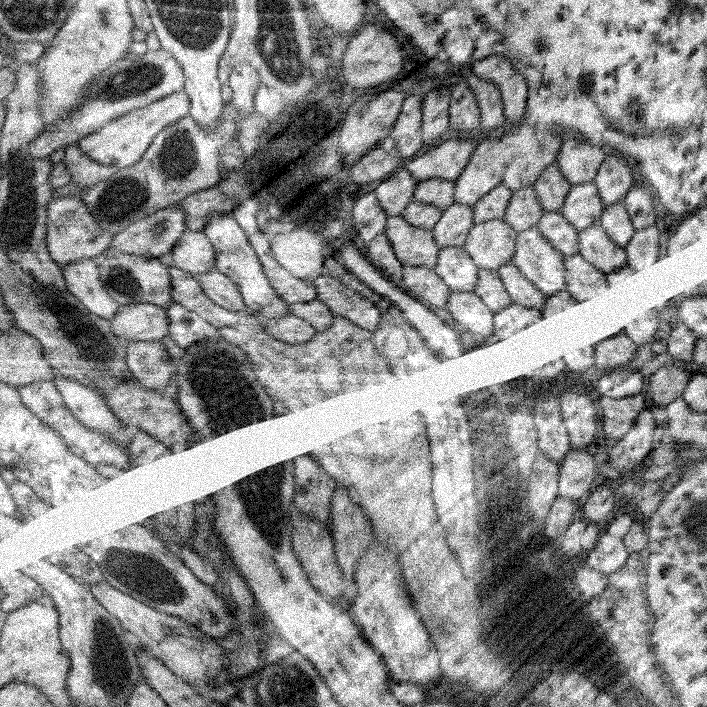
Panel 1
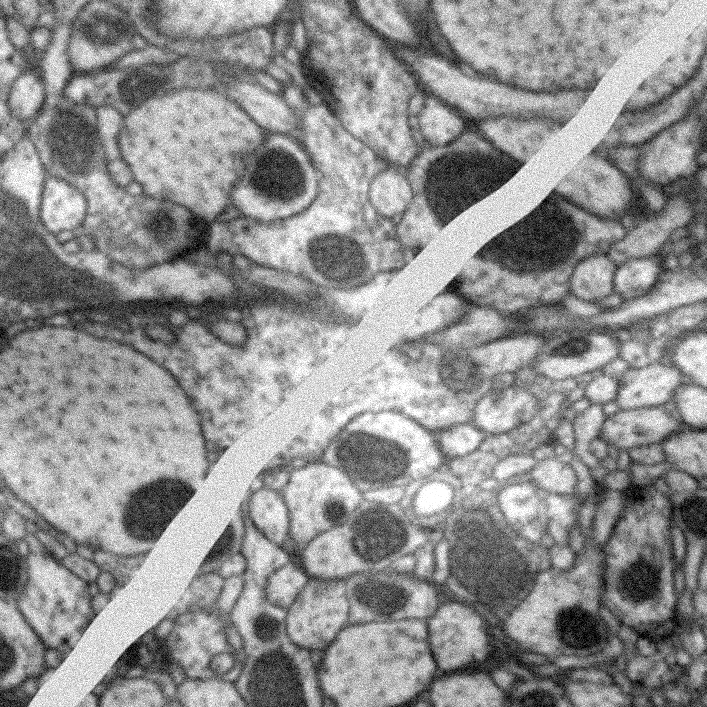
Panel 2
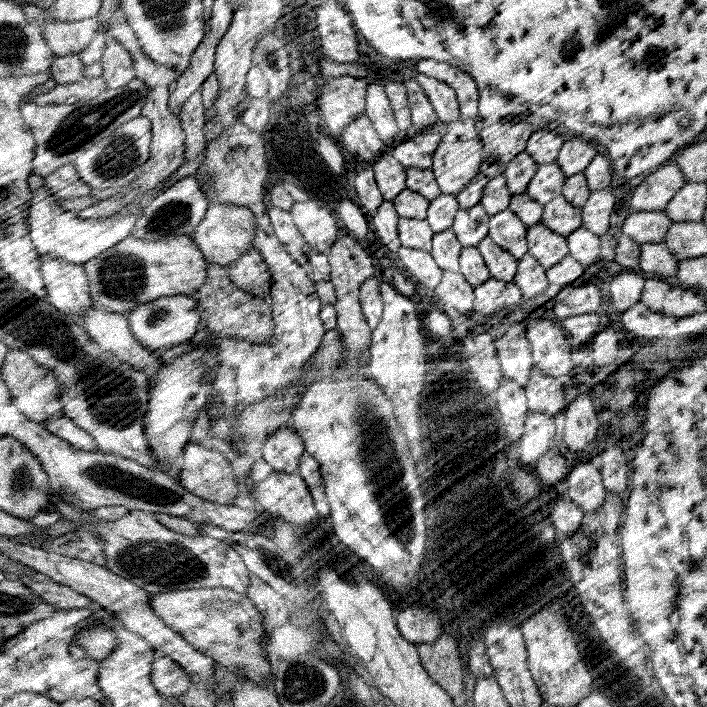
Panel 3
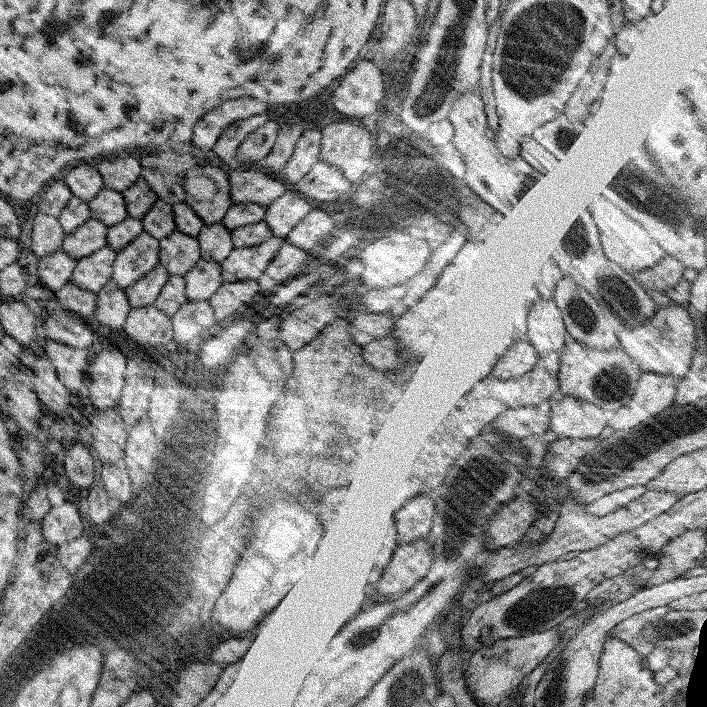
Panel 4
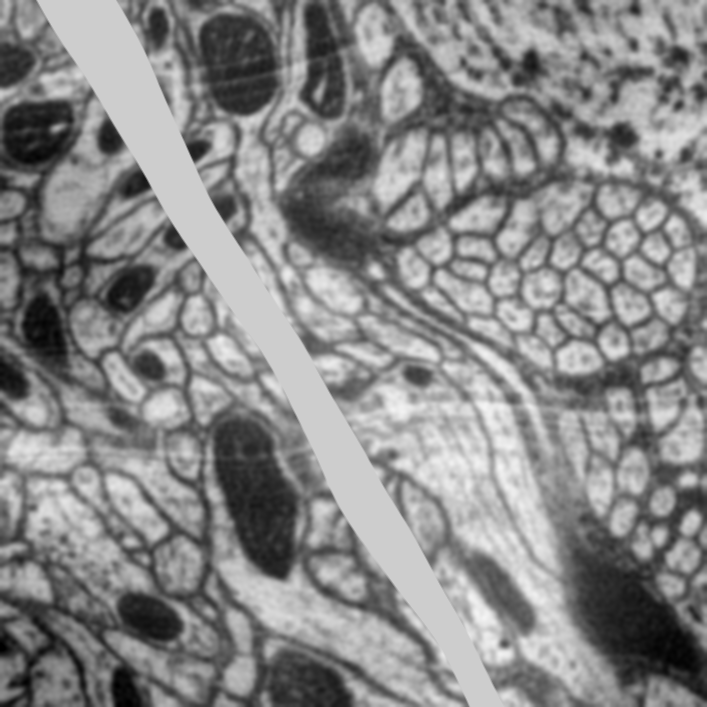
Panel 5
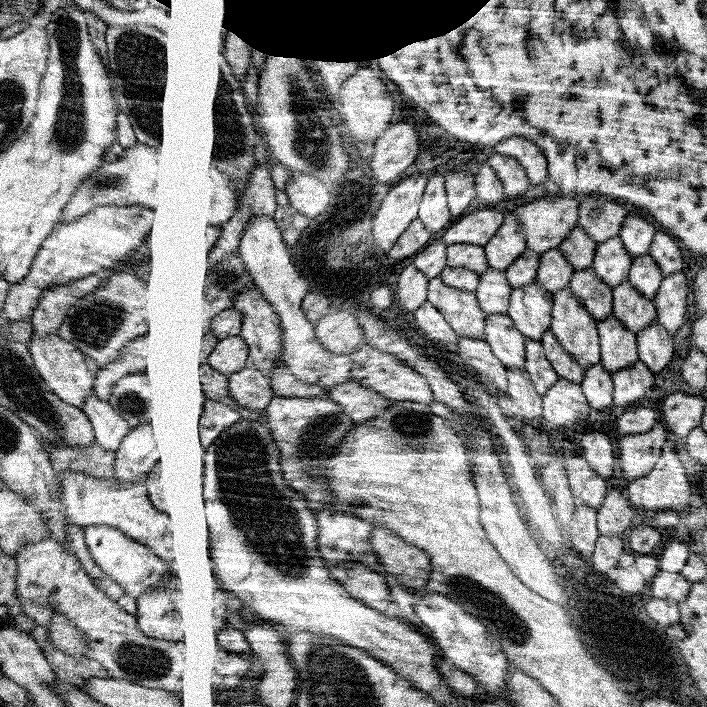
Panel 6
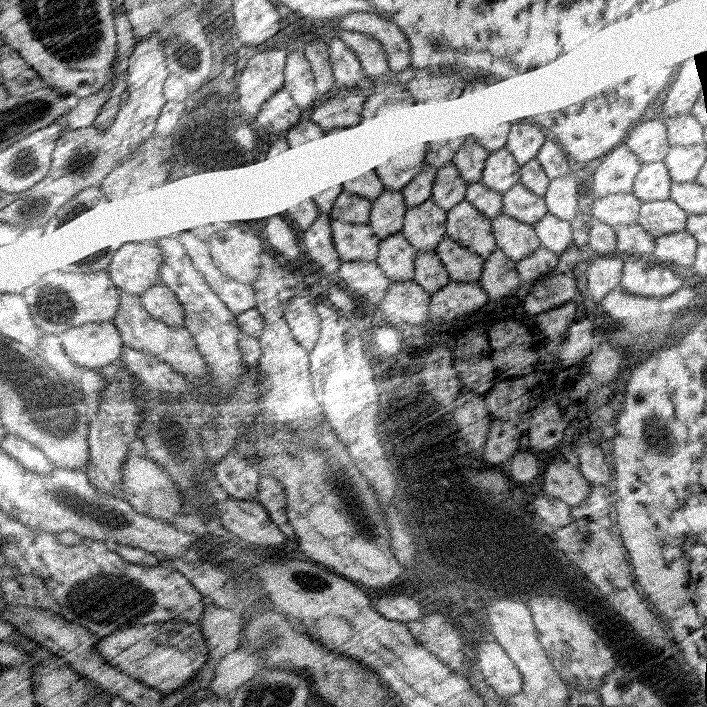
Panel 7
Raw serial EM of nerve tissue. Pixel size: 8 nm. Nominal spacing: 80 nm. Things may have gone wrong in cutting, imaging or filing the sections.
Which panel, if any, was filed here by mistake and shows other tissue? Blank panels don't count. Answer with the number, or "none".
2

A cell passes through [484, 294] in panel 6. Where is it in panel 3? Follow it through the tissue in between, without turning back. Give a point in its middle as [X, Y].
[441, 215]

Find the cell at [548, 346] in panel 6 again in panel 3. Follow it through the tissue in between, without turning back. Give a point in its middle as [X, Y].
[501, 265]

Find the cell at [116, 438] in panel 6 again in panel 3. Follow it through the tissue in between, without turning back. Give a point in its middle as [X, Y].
[68, 289]

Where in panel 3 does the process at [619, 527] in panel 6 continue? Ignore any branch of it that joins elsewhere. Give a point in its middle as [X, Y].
[545, 394]

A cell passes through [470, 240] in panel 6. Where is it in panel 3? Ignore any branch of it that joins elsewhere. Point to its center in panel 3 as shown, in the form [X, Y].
[418, 154]

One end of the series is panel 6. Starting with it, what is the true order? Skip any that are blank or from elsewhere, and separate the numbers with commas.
6, 5, 1, 4, 7, 3

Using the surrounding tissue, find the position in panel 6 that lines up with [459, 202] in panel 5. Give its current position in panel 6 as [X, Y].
[454, 217]

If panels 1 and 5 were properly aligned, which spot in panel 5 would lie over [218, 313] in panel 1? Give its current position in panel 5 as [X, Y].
[234, 383]

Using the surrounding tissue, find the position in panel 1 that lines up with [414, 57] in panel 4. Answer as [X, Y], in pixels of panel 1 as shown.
[311, 23]

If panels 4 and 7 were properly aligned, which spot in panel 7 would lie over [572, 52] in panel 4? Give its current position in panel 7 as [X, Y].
[28, 24]

